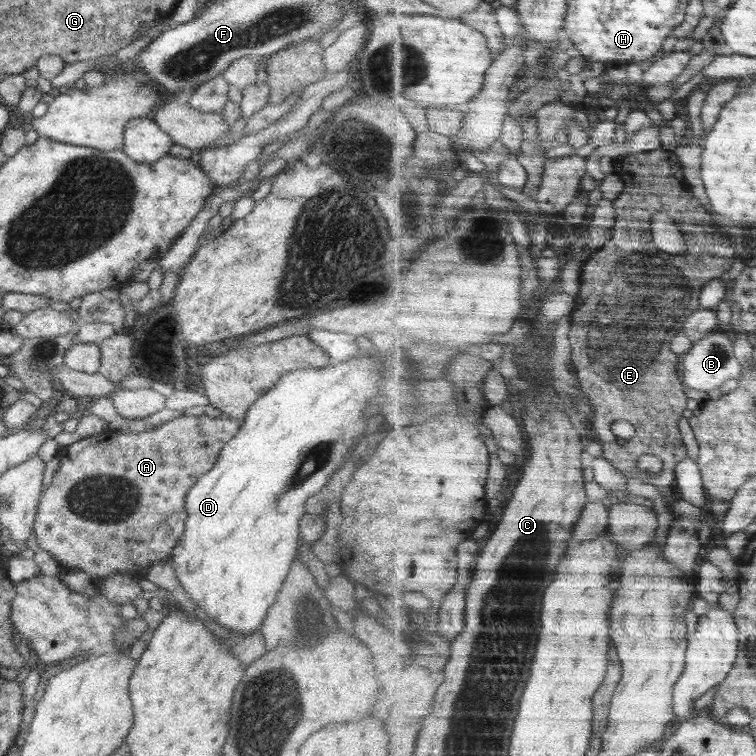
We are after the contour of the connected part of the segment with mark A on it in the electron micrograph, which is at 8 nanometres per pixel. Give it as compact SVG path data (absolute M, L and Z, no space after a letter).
M181 414L178 418L173 418L162 424L158 428L145 430L142 433L125 434L122 431L112 431L106 428L101 434L82 438L74 442L71 446L60 447L57 457L60 459L60 468L54 472L50 486L44 489L41 494L40 503L37 507L37 514L33 522L34 534L40 548L48 552L59 564L62 572L68 572L73 569L84 571L95 581L99 578L105 578L110 574L128 574L135 580L146 579L147 568L154 560L167 560L174 550L174 545L182 537L186 519L188 515L185 512L185 499L188 491L194 486L204 474L207 474L218 461L222 448L232 439L239 430L241 421L231 419L228 416L210 417L208 415L186 416Z

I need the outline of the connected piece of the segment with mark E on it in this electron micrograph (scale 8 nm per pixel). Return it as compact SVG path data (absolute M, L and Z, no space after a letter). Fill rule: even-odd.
M655 149L653 151L641 152L641 153L630 153L628 155L620 156L614 160L614 172L622 176L626 183L626 188L621 195L621 197L615 202L616 206L616 226L614 227L614 234L612 239L606 243L606 246L602 247L600 251L594 255L583 268L583 278L584 283L582 283L582 290L578 298L578 305L576 310L572 314L572 329L569 332L570 341L572 342L572 360L580 369L579 380L584 388L584 395L587 397L589 403L593 405L592 417L594 418L594 427L596 429L596 435L600 439L601 444L605 447L605 458L626 478L638 478L644 483L651 484L658 488L663 496L663 502L665 501L668 511L673 515L672 522L674 523L676 519L680 518L680 515L674 513L672 506L676 502L681 500L681 496L678 495L678 489L680 488L678 484L677 469L682 462L686 461L688 456L688 448L684 444L684 438L682 438L682 432L680 432L680 420L686 418L686 410L690 410L690 394L686 394L686 382L683 381L683 373L681 372L682 359L679 354L673 354L670 349L673 344L673 340L679 335L682 330L684 330L684 325L686 321L690 320L690 317L698 310L702 309L701 296L702 292L706 286L710 284L714 279L724 276L724 274L730 274L734 262L738 262L738 254L742 255L742 250L738 250L738 242L734 242L734 234L736 232L730 232L728 228L722 230L722 222L718 222L718 218L714 218L712 214L706 214L700 198L696 198L692 192L690 192L690 186L688 186L688 181L686 181L685 167L682 163L682 158L678 156L676 152L667 151L664 149ZM620 208L646 208L646 210L654 210L654 212L670 212L669 216L676 218L676 222L682 222L678 224L682 228L682 233L684 233L684 239L686 239L686 246L688 246L687 254L671 254L662 250L656 240L652 242L652 222L650 220L622 220L622 214L618 214ZM622 419L627 419L637 428L637 434L632 439L624 440L624 438L618 438L614 434L614 422L622 422ZM642 454L656 454L664 460L664 472L660 474L650 474L648 472L642 472L638 468L638 460Z

